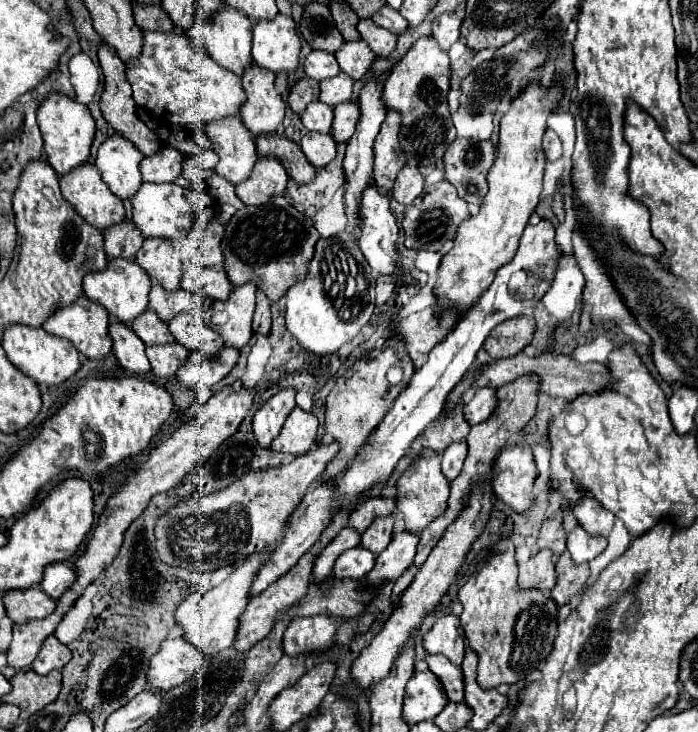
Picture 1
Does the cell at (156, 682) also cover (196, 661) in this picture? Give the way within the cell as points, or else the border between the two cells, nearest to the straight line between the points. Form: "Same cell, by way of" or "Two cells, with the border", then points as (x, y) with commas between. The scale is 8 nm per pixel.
Same cell, by way of (179, 665), (185, 665)

